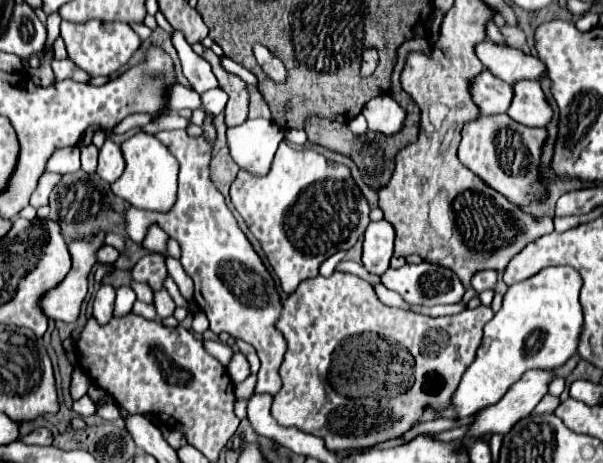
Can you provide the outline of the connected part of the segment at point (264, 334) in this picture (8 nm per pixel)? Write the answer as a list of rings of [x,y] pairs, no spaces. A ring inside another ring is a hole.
[[[212,114],[206,116],[202,128],[202,136],[188,136],[186,130],[164,130],[156,134],[156,138],[180,162],[178,200],[168,210],[168,214],[128,210],[126,230],[134,242],[142,242],[146,228],[156,222],[170,238],[178,240],[182,252],[180,264],[194,280],[194,302],[208,316],[210,330],[214,334],[228,332],[230,336],[236,336],[256,348],[262,362],[256,392],[268,392],[274,396],[282,388],[278,368],[286,354],[286,340],[276,328],[276,322],[284,308],[282,298],[276,290],[274,278],[262,264],[260,256],[254,252],[244,232],[238,228],[232,212],[226,208],[224,196],[214,188],[210,180],[208,164],[216,140]]]

